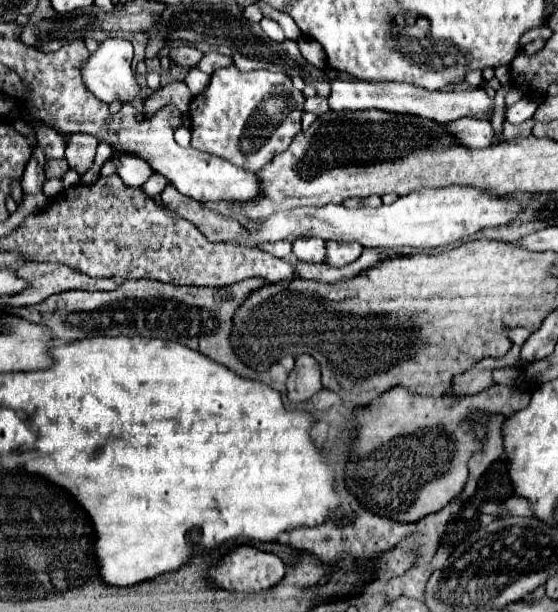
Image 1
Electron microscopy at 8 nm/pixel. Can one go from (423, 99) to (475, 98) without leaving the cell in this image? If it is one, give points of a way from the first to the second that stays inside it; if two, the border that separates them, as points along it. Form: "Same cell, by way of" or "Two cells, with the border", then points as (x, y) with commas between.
Same cell, by way of (449, 97)

